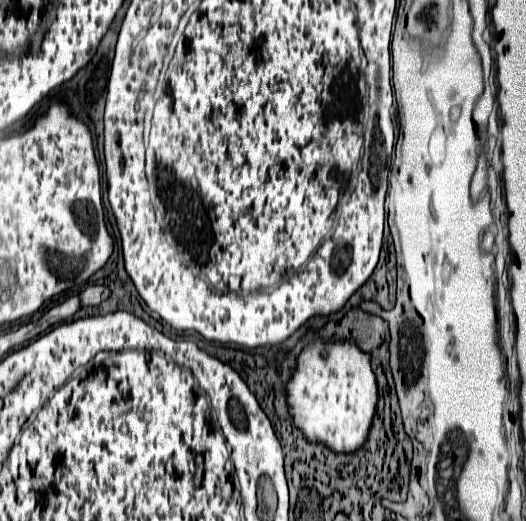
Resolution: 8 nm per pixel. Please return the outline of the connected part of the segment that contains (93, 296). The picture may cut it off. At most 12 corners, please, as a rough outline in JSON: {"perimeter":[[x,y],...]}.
{"perimeter":[[91,285],[81,293],[83,307],[99,305],[111,291]]}

